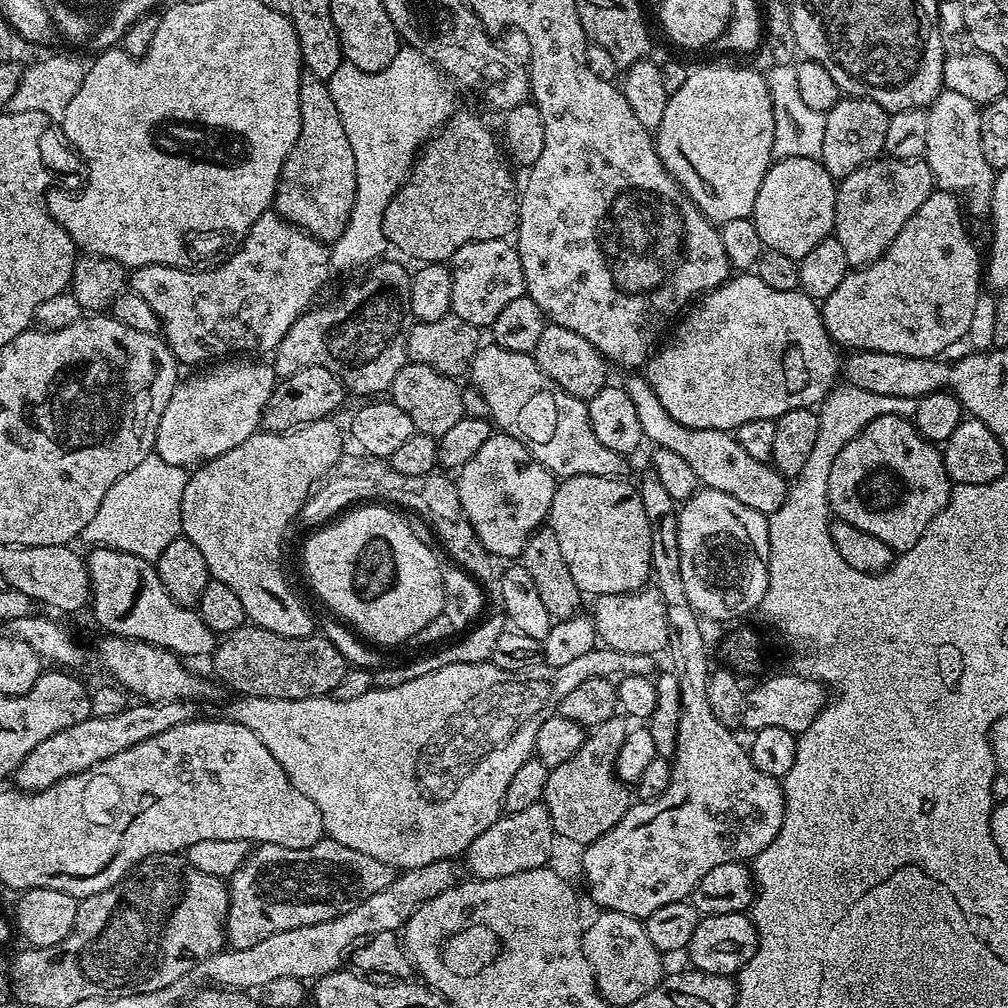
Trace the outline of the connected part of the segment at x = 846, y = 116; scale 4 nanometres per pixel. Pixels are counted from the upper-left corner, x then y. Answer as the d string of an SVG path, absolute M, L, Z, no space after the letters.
M844 96L833 108L826 113L826 138L822 141L822 154L820 163L833 178L849 176L854 170L858 170L863 164L869 164L872 160L881 159L886 142L886 126L890 113L878 102L870 102L861 96Z

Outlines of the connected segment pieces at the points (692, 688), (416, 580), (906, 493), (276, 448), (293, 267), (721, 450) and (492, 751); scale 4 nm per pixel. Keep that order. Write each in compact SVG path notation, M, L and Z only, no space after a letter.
M651 470L645 472L645 476L638 480L638 487L642 498L642 507L646 509L646 518L650 522L650 566L652 567L650 580L666 606L666 622L668 623L666 656L672 659L670 668L678 678L678 690L680 691L680 717L678 718L678 734L676 735L676 753L670 758L672 777L670 778L670 786L666 786L666 790L662 790L660 796L656 796L652 800L640 800L633 803L626 810L626 814L622 814L619 822L610 830L606 830L606 834L602 834L594 842L583 845L581 852L584 853L580 856L580 868L584 871L585 882L588 883L588 896L597 904L597 909L637 918L654 914L654 910L659 910L660 907L666 906L670 902L688 900L692 895L694 886L698 886L698 882L702 882L702 878L706 874L710 874L710 870L714 870L714 866L726 866L727 864L739 864L755 860L759 852L766 850L766 846L770 846L770 842L774 842L778 830L782 828L782 818L784 817L784 789L781 781L775 776L762 774L762 770L758 770L758 766L754 766L754 762L749 758L747 747L743 743L740 745L740 740L736 737L737 733L731 728L722 726L722 722L718 722L718 718L714 718L714 710L710 710L710 698L708 697L710 667L708 668L708 648L704 645L704 632L700 629L702 620L701 617L697 616L694 606L690 606L690 598L686 598L686 585L682 582L682 558L678 550L678 518L680 517L678 501L670 498L670 494L666 494L666 490L662 487L662 482L656 477L655 472Z
M368 502L363 506L356 506L347 514L341 515L339 518L333 519L327 526L321 527L319 530L313 531L312 536L304 544L304 568L308 571L308 580L312 583L314 591L320 595L320 600L332 612L337 612L342 619L348 624L353 624L362 635L368 640L373 640L376 644L400 644L411 641L412 636L422 630L424 626L433 622L439 614L444 610L444 587L442 586L442 574L440 566L441 557L438 558L433 548L425 546L424 543L418 542L418 538L414 538L414 530L410 530L407 519L396 512L391 512L391 507L385 506L380 502Z
M879 416L871 420L834 458L830 466L828 502L839 519L882 538L893 553L908 552L922 530L948 505L953 490L944 465L944 453L925 440L906 416Z
M335 419L310 422L292 432L265 432L258 430L246 442L226 450L213 460L206 460L189 475L182 494L180 530L183 539L194 542L206 558L208 575L222 582L242 602L245 617L259 628L272 630L283 636L313 635L312 616L300 605L292 593L284 568L280 565L280 547L284 544L284 531L291 520L300 514L301 506L312 495L324 476L345 455L344 436Z
M269 210L262 214L262 218L258 218L258 222L254 222L254 226L250 226L244 240L240 241L240 247L223 262L203 270L161 264L133 268L130 272L130 288L145 300L150 310L154 310L160 320L162 339L177 361L181 365L204 366L233 354L275 353L282 338L286 338L290 326L294 326L296 319L307 312L315 301L312 299L327 282L328 272L329 245L314 238L309 232L303 232L289 220L283 220L276 211Z
M643 375L630 377L626 390L630 394L630 402L634 402L634 411L638 414L644 440L650 442L649 445L674 450L674 454L679 454L690 465L690 470L694 470L703 487L722 490L722 494L738 498L742 506L750 506L750 510L765 514L776 512L778 506L786 502L790 487L786 477L777 472L769 461L750 458L750 454L742 450L732 432L713 428L691 428L674 422L674 418L666 414L666 406L658 402L658 394L654 394Z
M597 646L592 648L587 654L582 654L579 658L571 660L566 666L551 668L549 664L539 664L537 668L530 670L502 670L497 664L485 662L483 664L471 664L462 662L461 664L451 664L442 666L430 674L422 674L422 678L410 678L410 682L402 682L402 686L390 686L389 688L378 688L373 686L366 694L359 698L346 698L337 700L335 696L311 696L305 700L271 700L270 698L258 698L257 696L237 695L236 700L228 704L227 719L238 722L246 726L246 730L254 730L258 734L258 739L270 754L286 770L288 780L322 814L324 831L333 840L337 840L342 846L350 846L350 850L359 850L361 854L370 854L370 858L378 858L378 862L386 862L394 870L406 868L417 868L426 866L430 862L439 860L451 860L463 857L467 852L470 842L486 830L504 812L504 799L506 790L510 787L510 778L518 774L522 762L533 759L536 750L536 739L538 730L542 730L542 722L546 718L557 715L562 698L574 690L582 682L590 678L619 678L621 676L652 676L657 671L656 656L650 654L622 654L622 650Z

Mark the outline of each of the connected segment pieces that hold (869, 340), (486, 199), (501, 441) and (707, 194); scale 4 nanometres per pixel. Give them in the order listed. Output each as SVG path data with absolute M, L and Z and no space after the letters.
M934 190L874 263L849 271L838 290L822 301L820 310L820 317L834 343L844 350L918 358L936 358L946 347L956 348L959 340L967 337L975 303L982 293L982 252L976 249L964 218L965 209L956 196Z
M463 110L453 112L440 131L421 147L408 179L394 194L390 206L386 206L382 230L389 245L405 252L415 262L438 264L451 261L454 253L470 242L511 237L516 230L516 221L520 219L518 180L516 184L511 170L509 161L502 155L497 133L495 136L484 125L483 118Z
M503 434L486 438L478 454L459 469L455 481L470 526L485 552L496 558L521 555L527 540L548 520L558 483L557 477L532 457L526 445Z
M716 64L713 68L693 67L688 73L686 82L682 82L681 88L669 95L666 114L662 114L662 122L654 129L656 153L662 162L662 166L680 184L680 189L692 199L696 209L717 226L726 222L734 222L734 218L751 217L754 202L758 198L758 190L762 190L762 178L766 178L768 169L774 163L772 154L772 147L774 146L774 110L770 106L770 90L766 86L764 77L765 73L763 71L755 72L752 68L727 68L724 64Z

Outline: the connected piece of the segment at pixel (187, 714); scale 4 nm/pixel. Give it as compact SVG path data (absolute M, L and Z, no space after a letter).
M190 700L153 704L132 702L126 710L122 710L122 714L87 716L66 730L58 730L58 734L50 734L46 742L38 742L38 746L34 746L34 750L30 750L30 754L26 754L24 761L16 767L15 787L21 792L41 792L62 778L88 772L106 758L114 758L114 754L122 754L122 750L130 750L130 746L138 746L138 742L146 742L146 738L154 738L154 734L174 730L174 726L197 719L196 708L197 705Z

